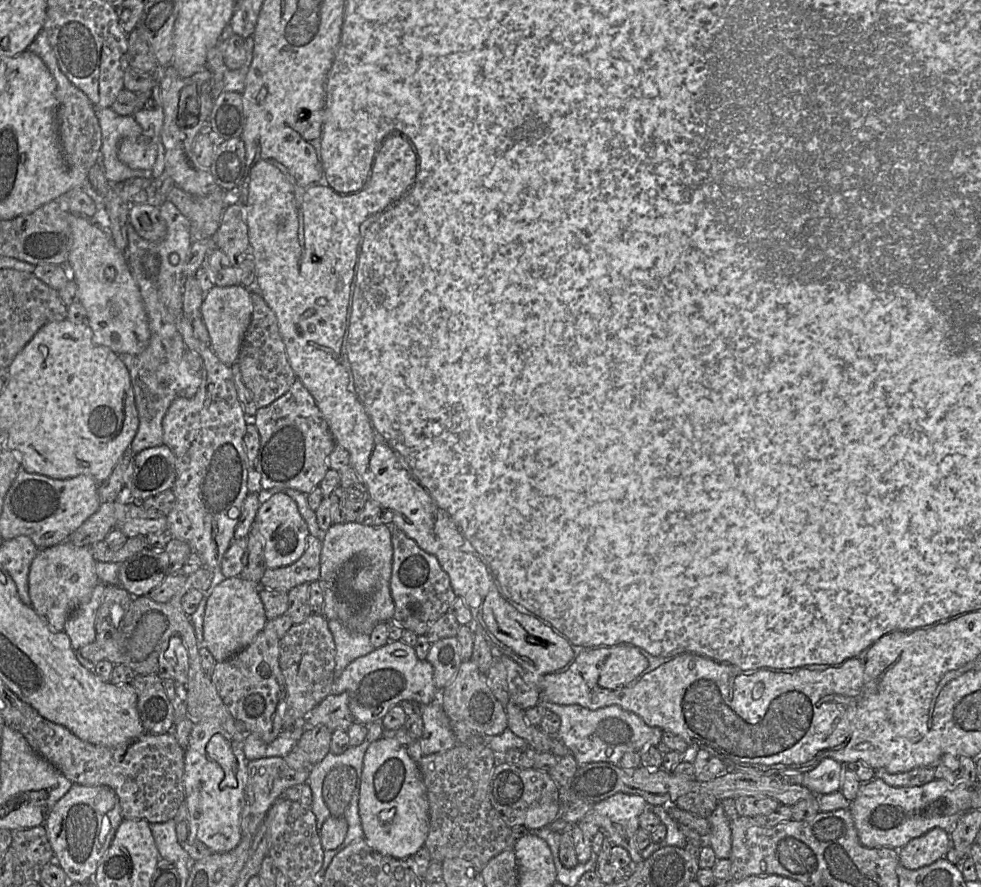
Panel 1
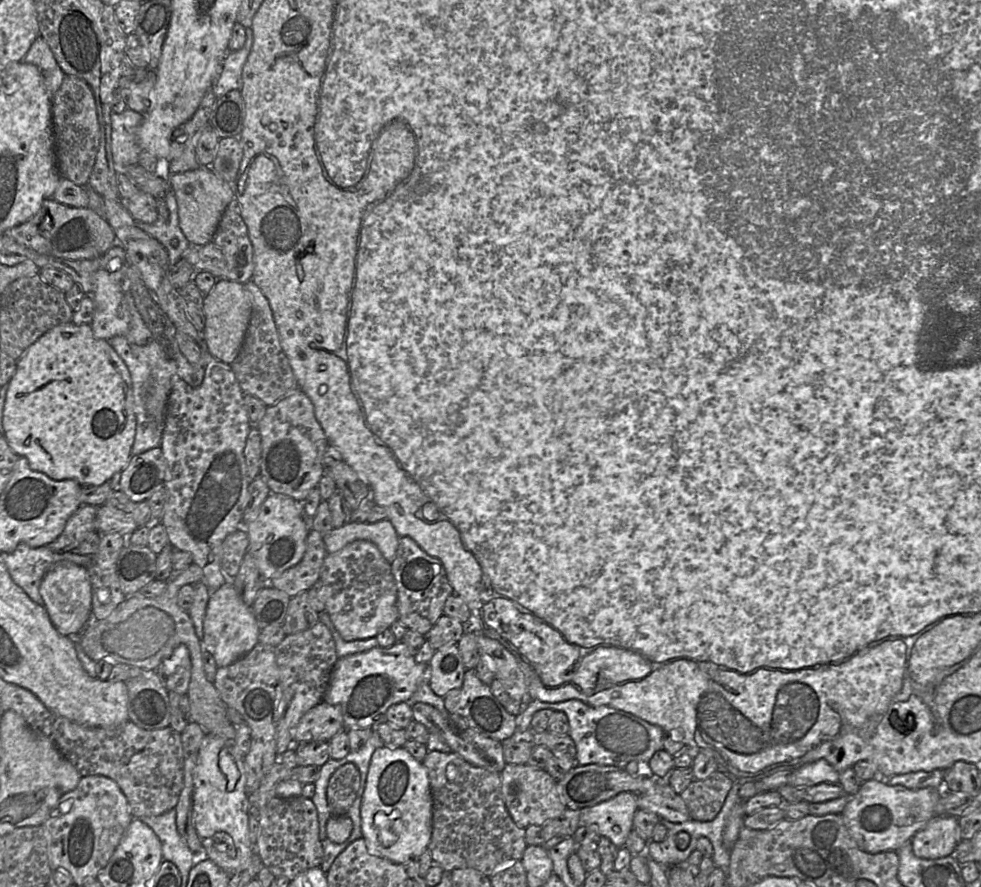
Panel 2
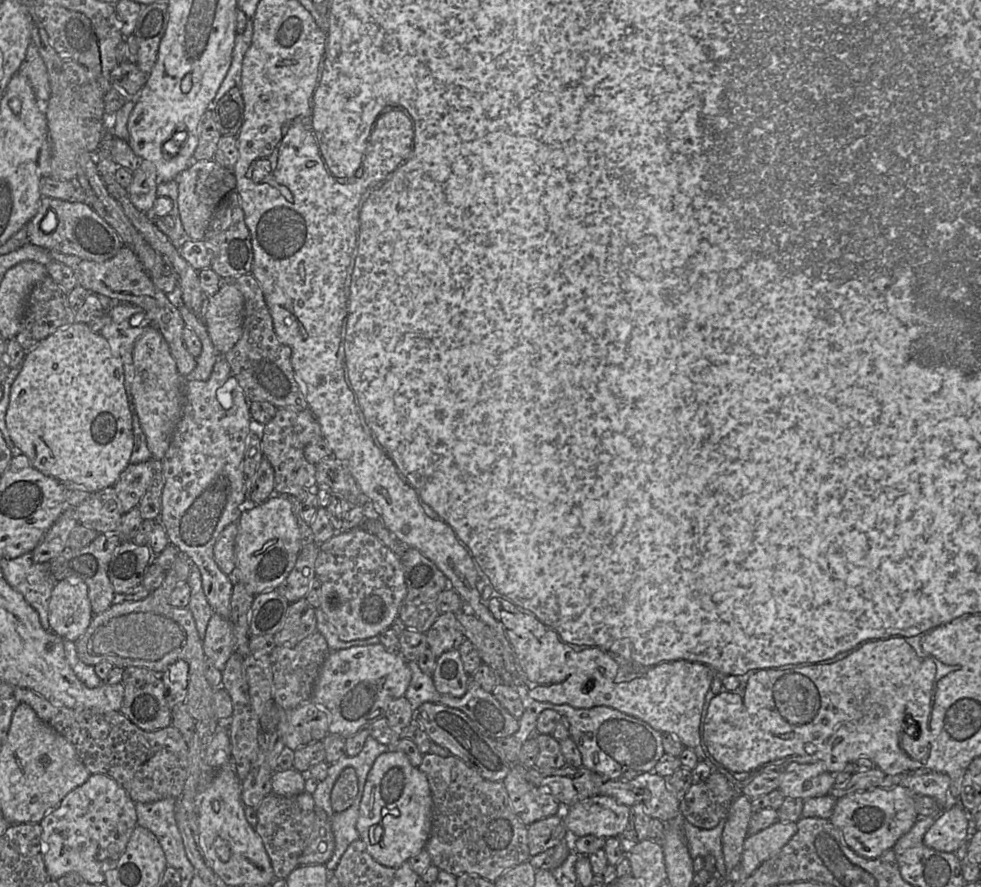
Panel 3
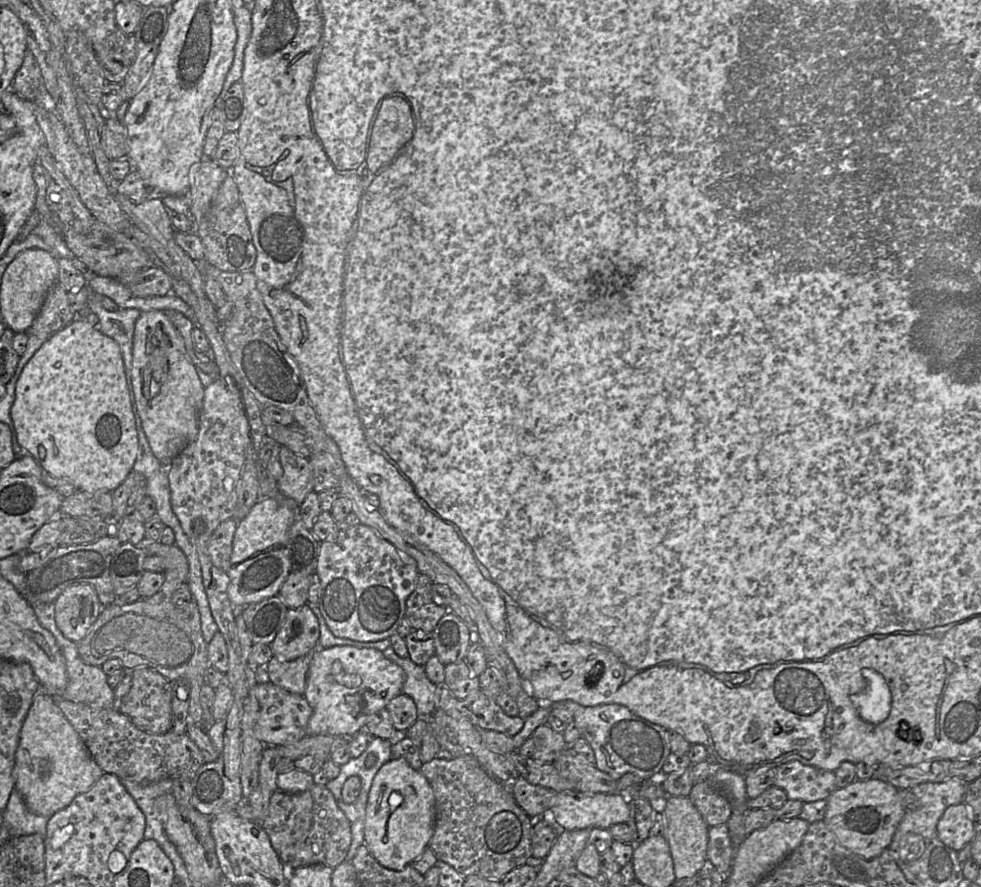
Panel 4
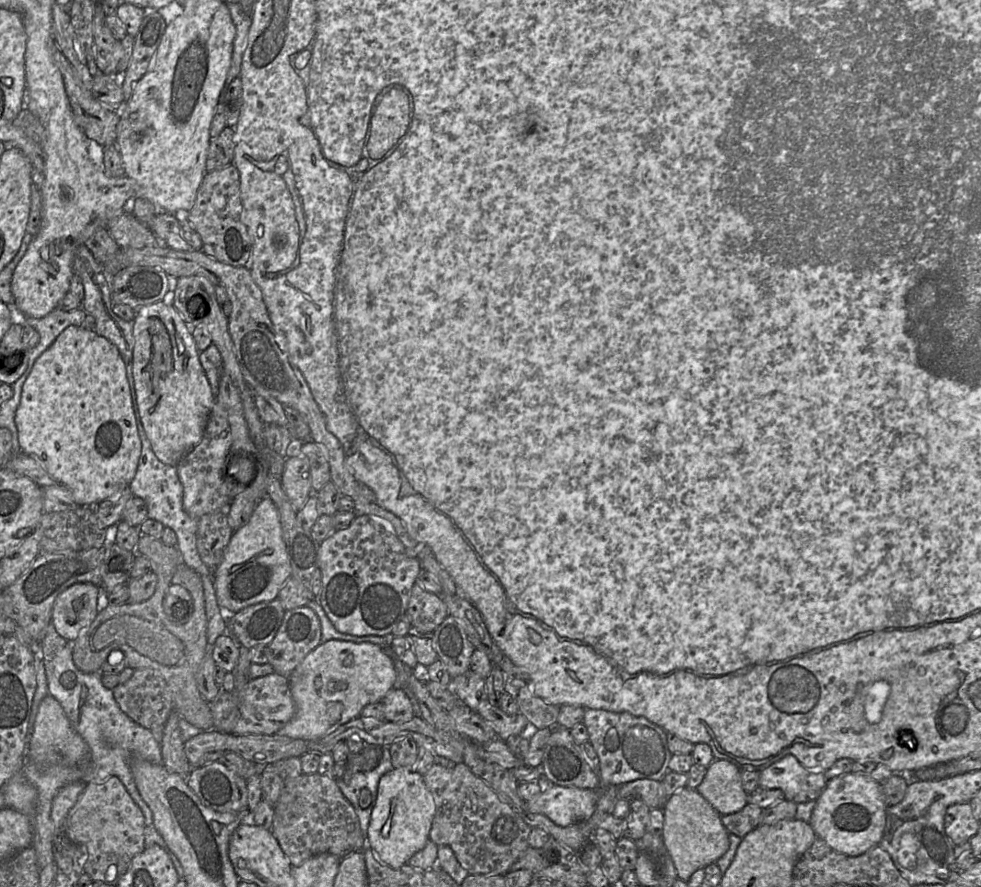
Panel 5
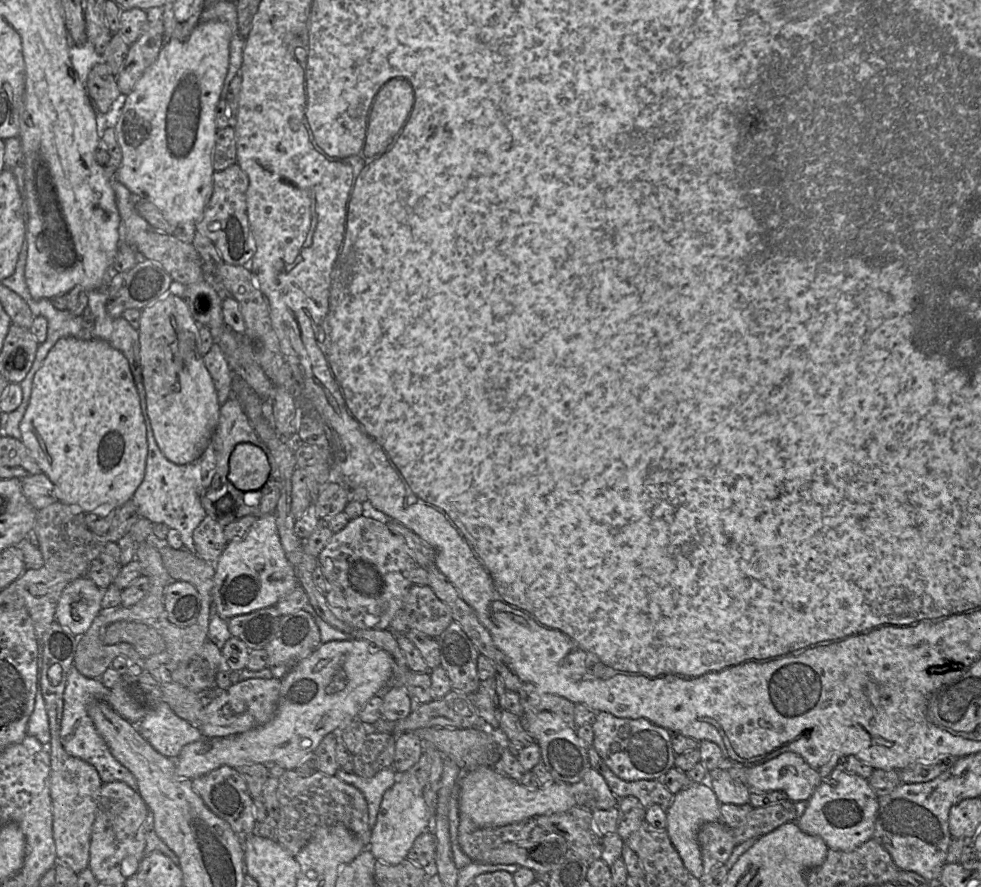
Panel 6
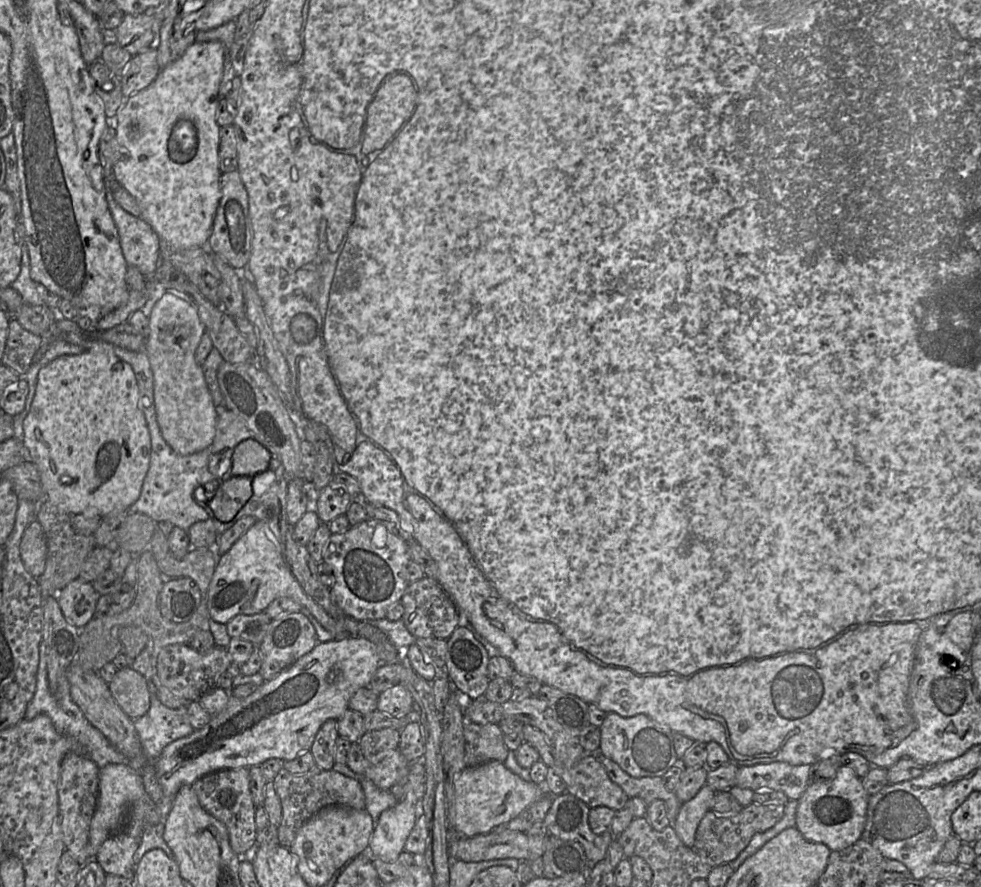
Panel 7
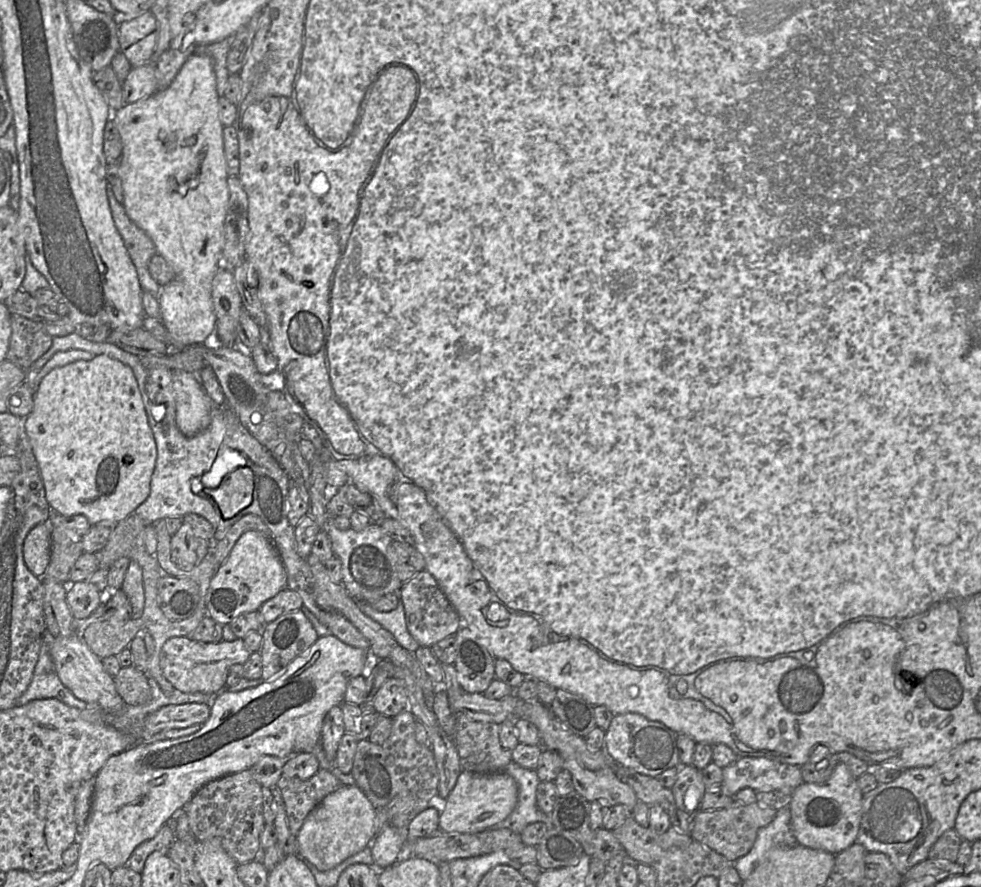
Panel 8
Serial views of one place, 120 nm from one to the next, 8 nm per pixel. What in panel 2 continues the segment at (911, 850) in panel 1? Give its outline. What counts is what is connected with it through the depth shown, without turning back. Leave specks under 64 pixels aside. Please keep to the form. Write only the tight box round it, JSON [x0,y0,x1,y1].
[911,815,961,859]

